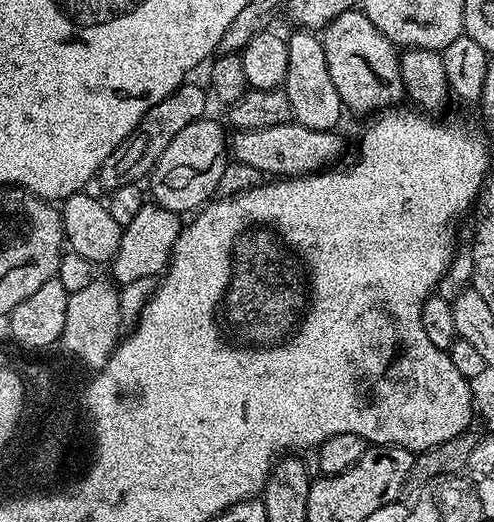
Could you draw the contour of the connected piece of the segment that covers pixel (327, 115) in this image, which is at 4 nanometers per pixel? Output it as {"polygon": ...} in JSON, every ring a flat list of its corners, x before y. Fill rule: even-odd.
{"polygon":[[294,29,288,35,288,73,284,90,288,105,292,105,293,122,317,131,335,130,344,116,342,98,332,85,332,76,328,74,328,57,324,57,324,45,321,38,310,29]]}

